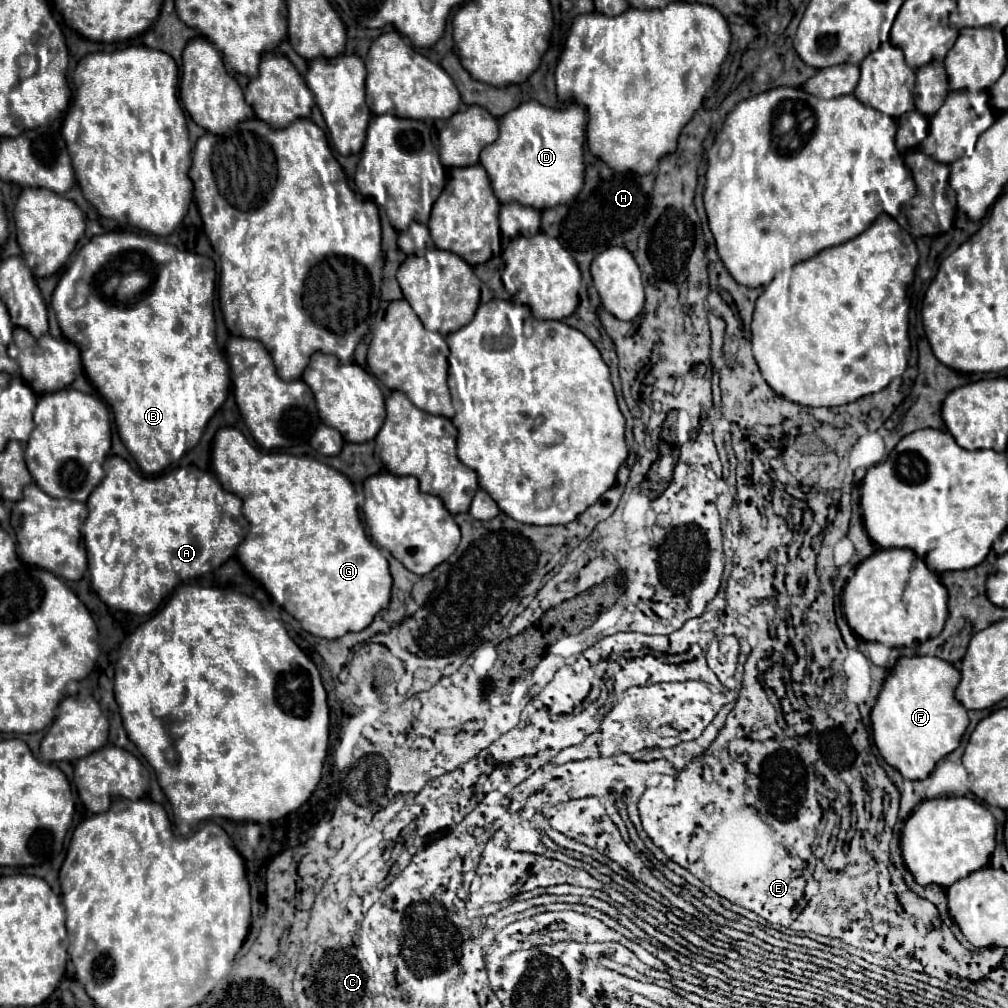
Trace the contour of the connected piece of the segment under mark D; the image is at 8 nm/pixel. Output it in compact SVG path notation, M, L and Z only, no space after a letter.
M529 101L505 113L499 119L499 139L493 145L487 145L481 151L479 163L487 169L493 191L501 203L517 201L519 205L529 205L533 209L551 209L561 203L573 201L583 189L585 177L585 159L583 159L583 143L585 143L585 107L579 103L571 103L565 109L551 109L537 101Z

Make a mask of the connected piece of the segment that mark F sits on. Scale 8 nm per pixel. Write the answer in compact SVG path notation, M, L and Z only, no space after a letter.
M901 657L891 669L871 711L873 741L881 757L909 781L925 779L935 763L955 751L969 725L967 709L955 699L961 673L939 657Z

